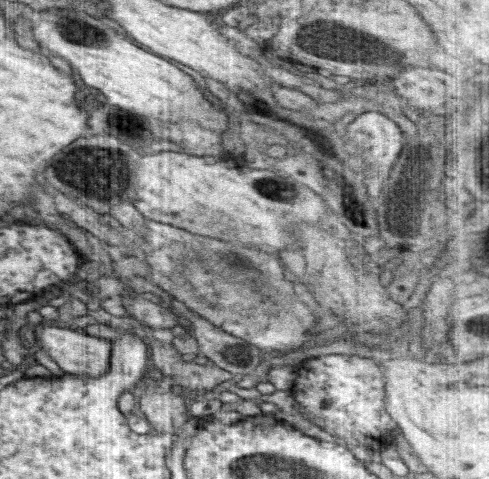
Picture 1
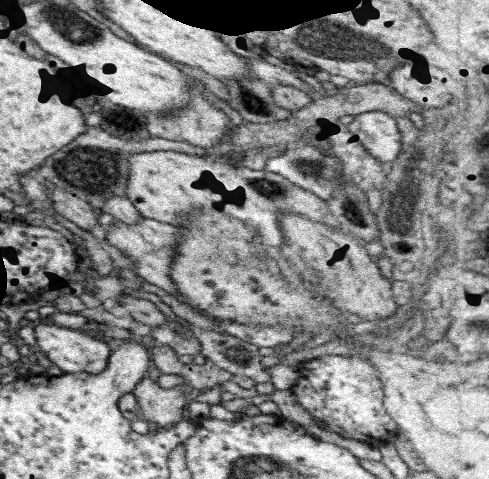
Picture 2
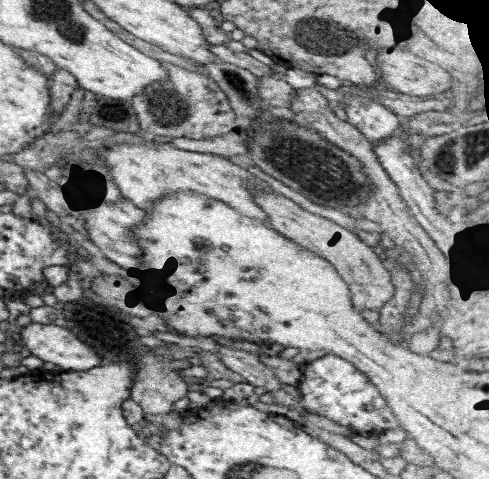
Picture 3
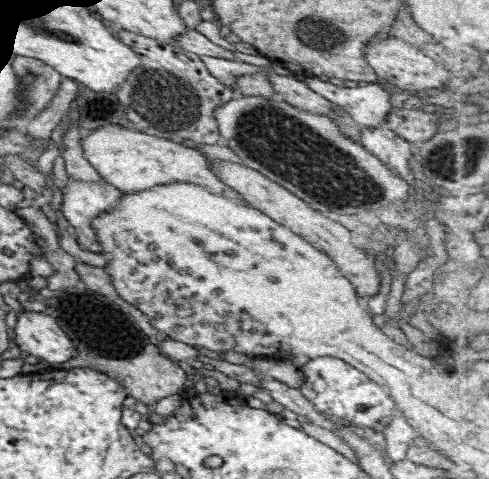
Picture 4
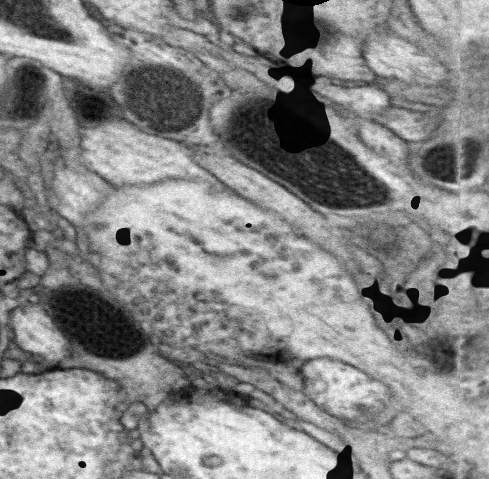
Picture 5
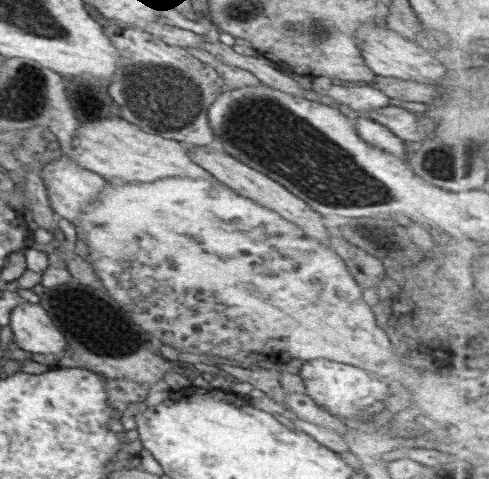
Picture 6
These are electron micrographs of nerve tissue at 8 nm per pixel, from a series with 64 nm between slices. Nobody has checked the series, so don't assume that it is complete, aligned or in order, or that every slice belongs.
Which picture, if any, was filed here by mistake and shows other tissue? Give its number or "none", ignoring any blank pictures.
none

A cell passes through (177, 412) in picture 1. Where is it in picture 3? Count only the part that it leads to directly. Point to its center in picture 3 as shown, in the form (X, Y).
(156, 385)

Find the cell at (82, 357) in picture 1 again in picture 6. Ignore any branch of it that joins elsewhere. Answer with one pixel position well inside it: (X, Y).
(32, 330)

